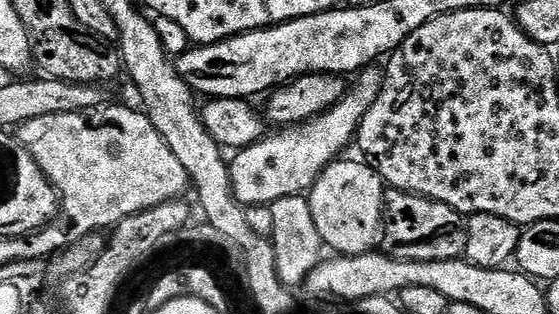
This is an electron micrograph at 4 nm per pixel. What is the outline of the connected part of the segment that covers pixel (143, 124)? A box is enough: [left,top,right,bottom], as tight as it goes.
[16,102,188,235]

